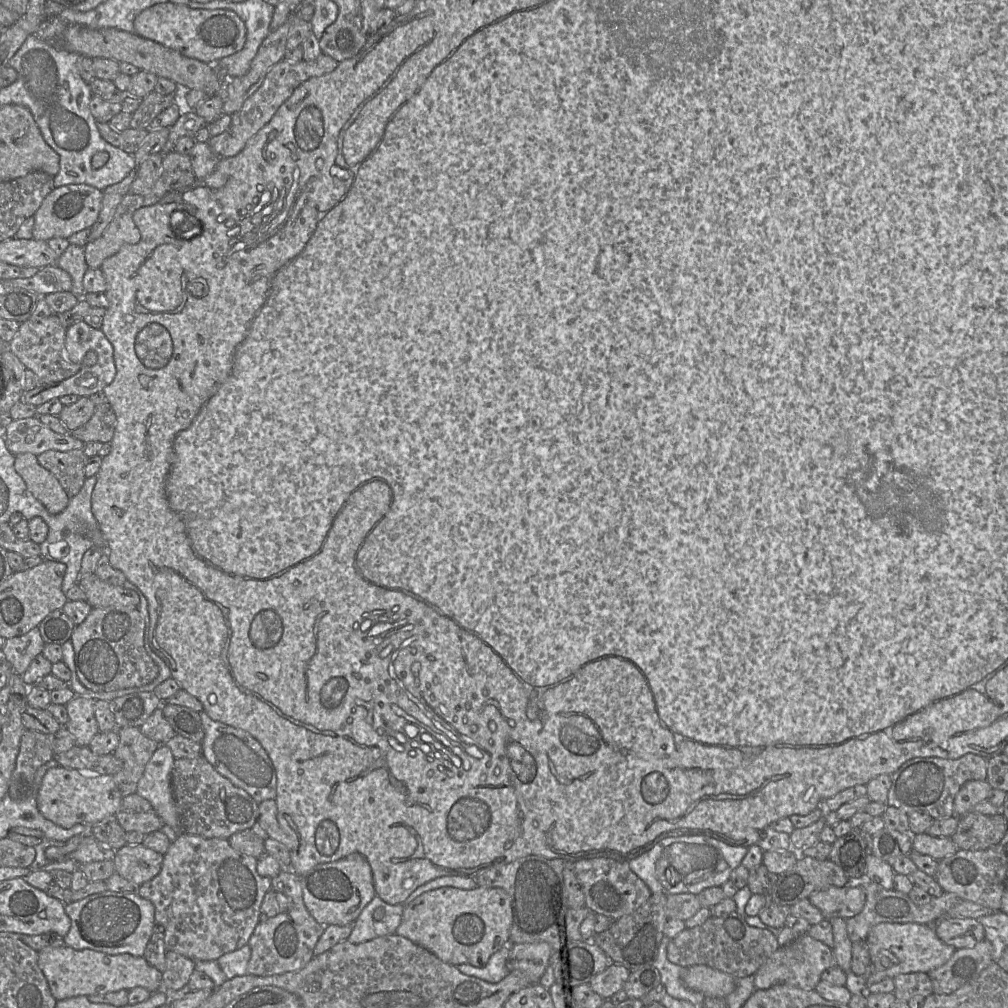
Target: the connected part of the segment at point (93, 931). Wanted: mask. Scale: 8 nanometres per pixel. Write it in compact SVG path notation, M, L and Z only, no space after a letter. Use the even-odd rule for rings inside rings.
M106 890L83 899L65 904L65 912L71 920L71 927L64 937L65 945L76 949L92 949L110 955L131 954L144 957L146 946L155 930L155 908L153 903L141 897L137 891L116 892Z

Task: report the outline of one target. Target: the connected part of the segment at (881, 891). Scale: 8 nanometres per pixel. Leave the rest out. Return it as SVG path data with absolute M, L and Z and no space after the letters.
M865 879L858 882L863 882L866 901L859 914L846 920L847 933L852 943L865 942L870 929L880 923L918 923L934 925L941 918L945 917L952 907L962 901L956 894L944 892L939 897L933 897L928 904L919 906L910 899L908 894L903 892L895 889L887 890L879 884L866 881Z

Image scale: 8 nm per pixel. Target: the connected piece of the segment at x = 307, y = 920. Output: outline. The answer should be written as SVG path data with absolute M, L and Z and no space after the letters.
M283 868L278 875L271 878L271 883L275 892L281 892L291 898L292 907L287 912L260 921L255 927L248 942L251 957L247 973L256 976L270 976L302 969L314 957L314 947L326 927L318 923L307 910L299 875Z

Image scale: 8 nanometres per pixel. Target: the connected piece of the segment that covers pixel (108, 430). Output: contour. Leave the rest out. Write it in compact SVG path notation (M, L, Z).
M106 401L95 407L90 420L70 434L84 443L111 443L116 426L116 415L111 405Z

